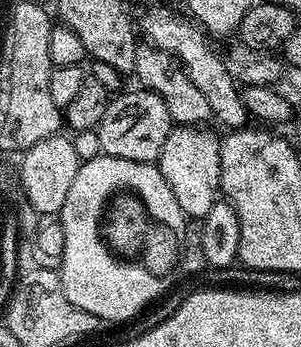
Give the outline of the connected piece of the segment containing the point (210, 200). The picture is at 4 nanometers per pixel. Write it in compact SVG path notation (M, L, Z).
M174 125L173 131L167 136L167 141L163 143L163 152L159 152L155 163L163 172L163 180L171 184L171 192L175 192L175 200L179 203L179 208L184 212L186 219L189 220L205 219L207 212L211 212L211 208L219 201L221 194L221 173L219 172L221 138L205 129L209 128Z

